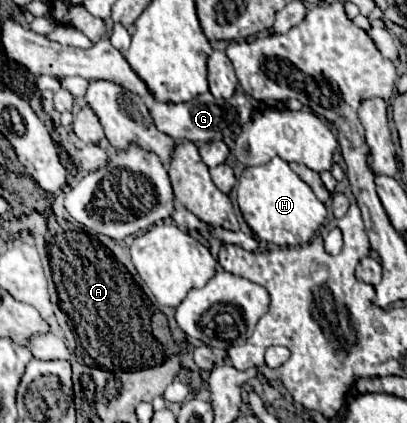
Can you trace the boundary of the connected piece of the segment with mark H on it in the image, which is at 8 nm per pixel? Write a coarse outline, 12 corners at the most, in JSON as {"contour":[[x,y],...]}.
{"contour":[[280,157],[242,171],[238,207],[260,241],[296,247],[324,203]]}

